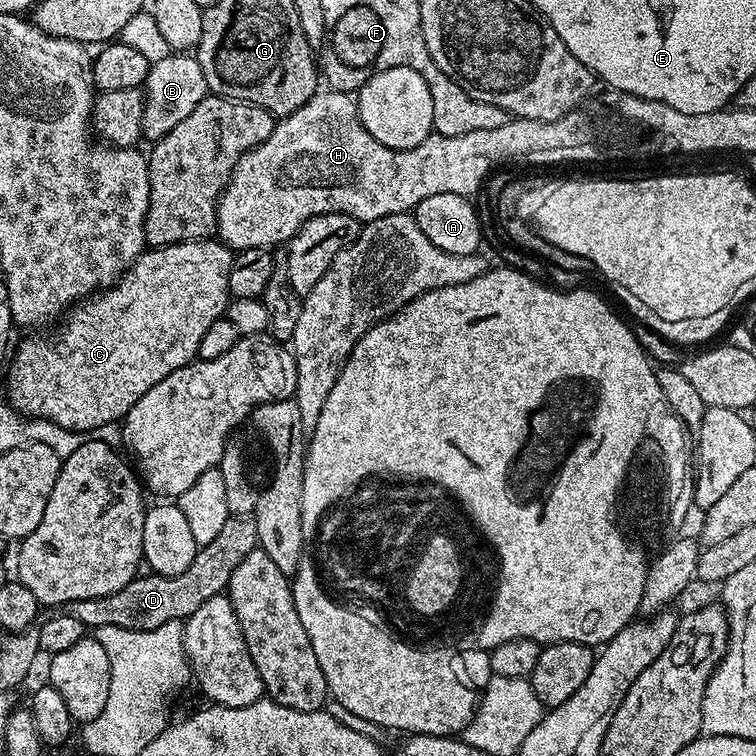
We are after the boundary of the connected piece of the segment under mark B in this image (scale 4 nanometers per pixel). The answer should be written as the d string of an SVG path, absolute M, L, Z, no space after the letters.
M169 54L166 58L155 61L148 69L148 77L142 85L144 109L140 119L140 135L146 141L161 140L166 133L174 130L182 118L198 106L209 95L208 83L202 74L202 66L192 54Z

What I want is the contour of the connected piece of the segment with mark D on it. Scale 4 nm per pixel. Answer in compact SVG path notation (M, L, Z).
M230 518L215 536L214 542L203 545L197 551L194 562L190 562L190 570L177 576L137 576L129 584L122 586L122 590L109 596L76 600L70 605L70 611L92 630L102 626L122 626L141 632L166 626L166 622L183 622L190 614L194 614L194 610L198 610L198 606L202 606L202 602L210 602L210 598L221 595L227 589L234 566L238 566L238 562L256 547L255 519Z

